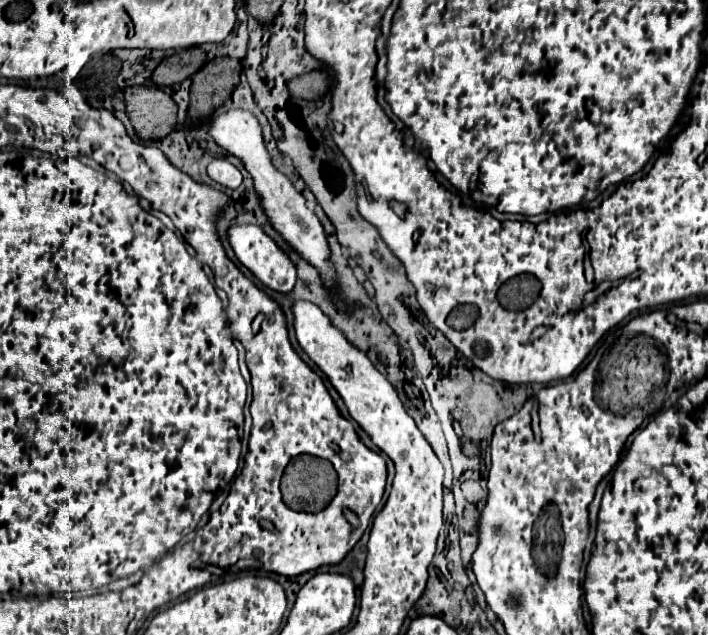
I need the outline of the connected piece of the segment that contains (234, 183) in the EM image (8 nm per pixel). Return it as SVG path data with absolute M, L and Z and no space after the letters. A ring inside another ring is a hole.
M218 158L218 160L214 160L214 162L208 166L208 176L210 176L214 182L218 182L218 184L222 184L224 188L230 188L230 190L234 190L234 188L238 188L238 186L242 184L242 174L240 174L240 170L238 170L234 164L230 164L228 160L224 160L224 158Z

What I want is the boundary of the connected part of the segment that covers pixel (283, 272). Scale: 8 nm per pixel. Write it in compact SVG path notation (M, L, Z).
M232 224L228 228L228 242L236 254L236 258L270 290L288 294L296 282L296 268L288 260L288 256L262 232L260 226L254 224Z

